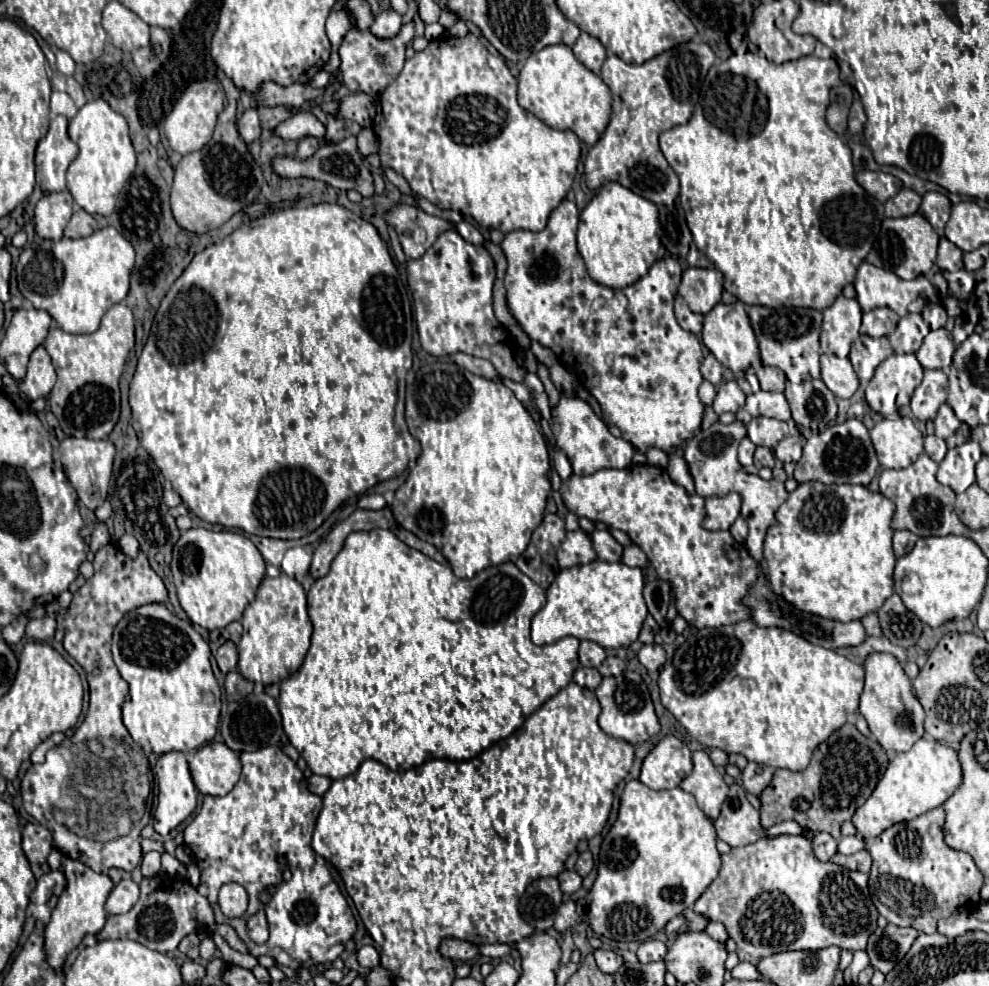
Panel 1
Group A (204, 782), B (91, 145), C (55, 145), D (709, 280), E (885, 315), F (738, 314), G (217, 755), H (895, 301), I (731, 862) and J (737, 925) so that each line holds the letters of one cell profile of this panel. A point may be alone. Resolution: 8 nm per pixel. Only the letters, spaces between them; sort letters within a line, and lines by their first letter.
A G
B
C
D
E
F
H
I J

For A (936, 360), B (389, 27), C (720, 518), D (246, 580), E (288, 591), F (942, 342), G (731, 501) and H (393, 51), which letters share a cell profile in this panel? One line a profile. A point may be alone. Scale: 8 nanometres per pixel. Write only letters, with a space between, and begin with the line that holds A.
A F
B
C G
D
E
H

